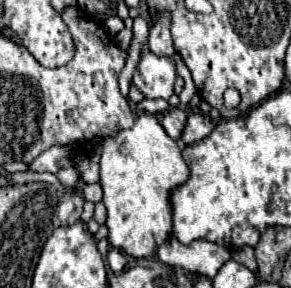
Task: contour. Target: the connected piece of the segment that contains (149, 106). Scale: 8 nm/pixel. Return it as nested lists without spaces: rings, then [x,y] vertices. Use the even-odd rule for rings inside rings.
[[[160,99],[160,101],[142,101],[142,103],[138,103],[136,107],[138,107],[140,111],[146,111],[146,113],[162,113],[162,111],[168,109],[168,105],[166,105],[164,99]]]

